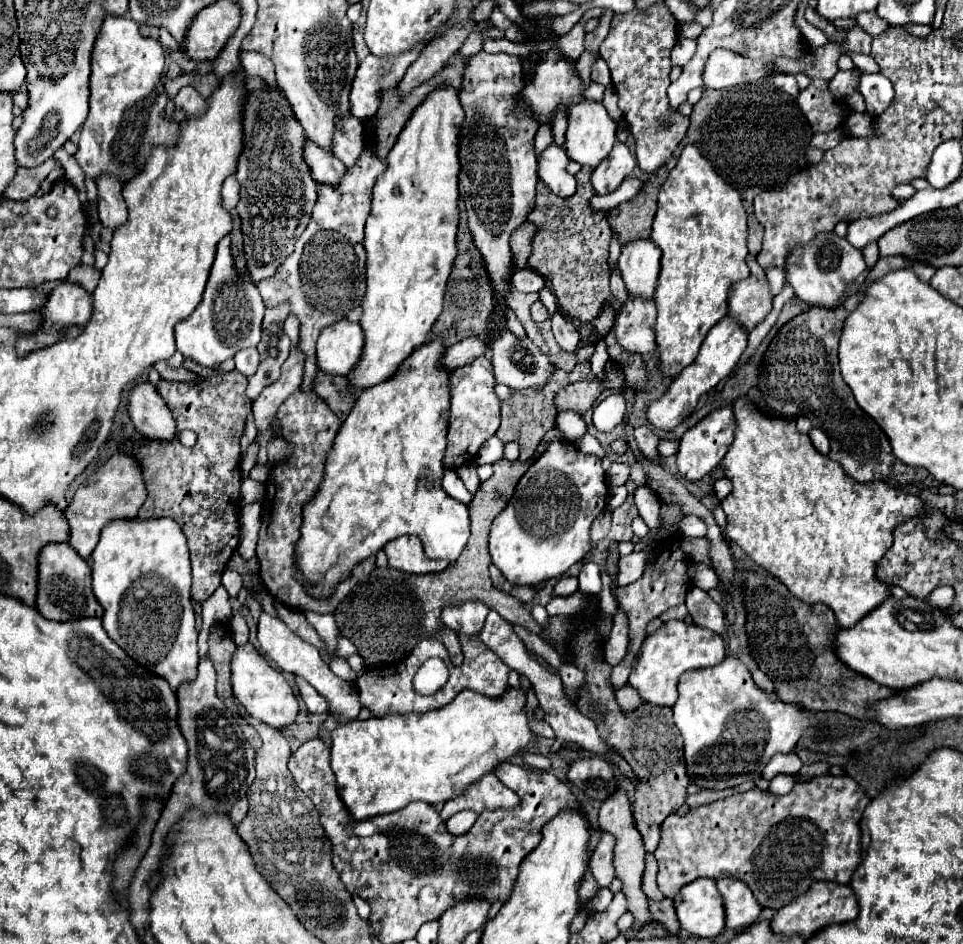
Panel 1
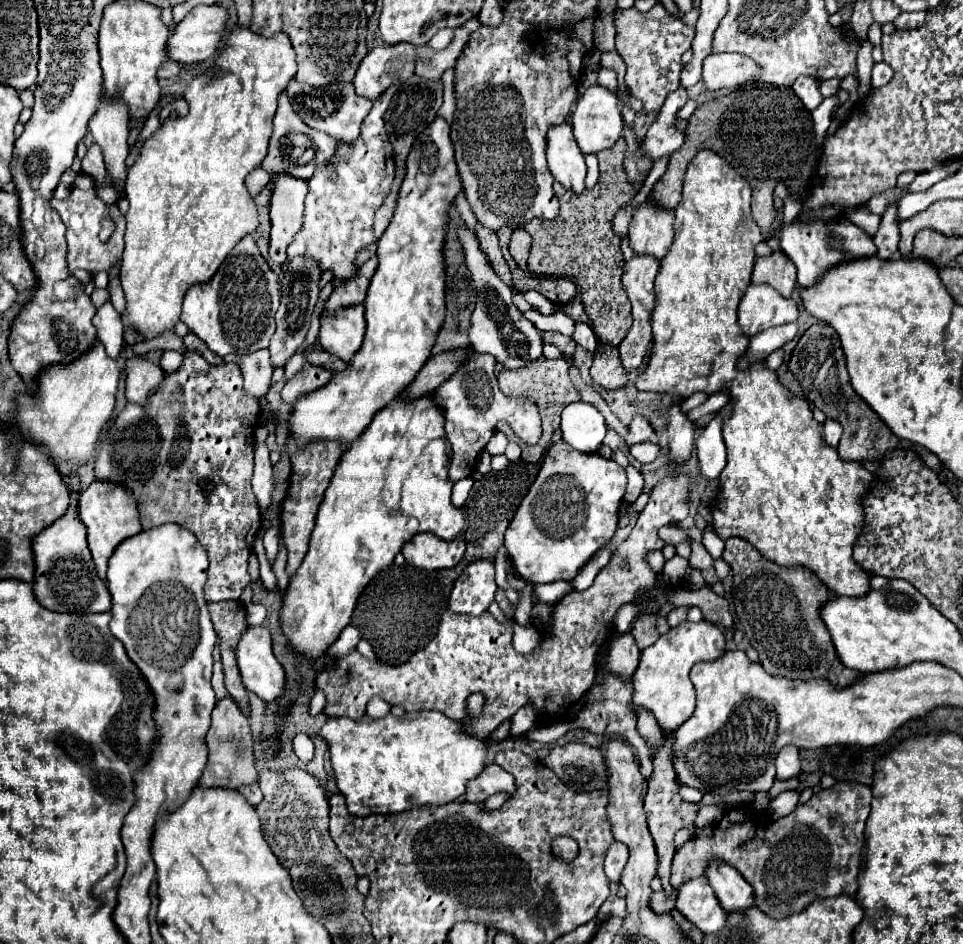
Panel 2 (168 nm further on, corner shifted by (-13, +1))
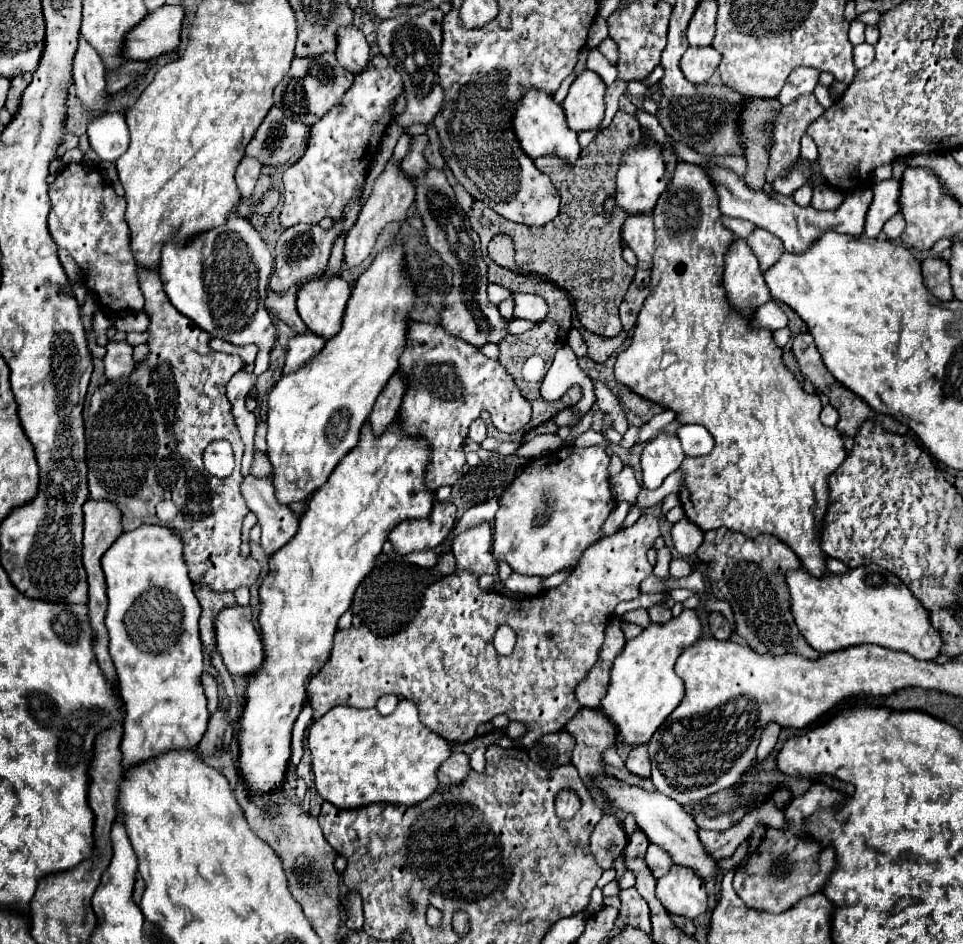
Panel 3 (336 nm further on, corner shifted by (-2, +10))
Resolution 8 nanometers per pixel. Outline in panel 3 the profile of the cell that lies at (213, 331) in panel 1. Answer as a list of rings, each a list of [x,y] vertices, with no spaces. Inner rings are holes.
[[[237,214],[229,216],[225,226],[219,226],[213,232],[205,232],[197,236],[187,246],[165,244],[161,252],[161,268],[159,268],[163,288],[171,304],[179,312],[183,312],[189,320],[193,320],[201,330],[205,330],[211,338],[221,338],[231,344],[257,344],[259,346],[259,354],[257,354],[255,370],[253,370],[257,372],[257,376],[267,370],[269,352],[275,342],[275,326],[271,322],[269,312],[265,312],[265,296],[267,296],[271,272],[273,272],[273,256],[267,244],[261,240],[251,220],[241,218]]]

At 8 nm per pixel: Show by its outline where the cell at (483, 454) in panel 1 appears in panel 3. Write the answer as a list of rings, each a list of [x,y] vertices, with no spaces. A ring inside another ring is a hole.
[[[477,418],[477,420],[471,424],[471,428],[469,428],[469,438],[475,440],[475,442],[481,442],[481,440],[485,440],[485,436],[487,436],[485,422],[483,422],[481,418]]]

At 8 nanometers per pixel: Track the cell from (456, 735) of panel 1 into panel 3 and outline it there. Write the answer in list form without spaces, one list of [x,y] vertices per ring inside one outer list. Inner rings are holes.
[[[401,700],[397,710],[389,716],[381,716],[375,708],[371,710],[355,710],[349,706],[331,708],[321,720],[315,720],[309,728],[309,750],[311,750],[311,766],[315,774],[315,786],[323,800],[329,800],[337,808],[361,808],[373,802],[383,804],[403,804],[415,806],[427,800],[437,788],[437,772],[439,764],[443,764],[451,756],[451,744],[443,736],[437,736],[431,728],[421,724],[417,706],[409,700]]]

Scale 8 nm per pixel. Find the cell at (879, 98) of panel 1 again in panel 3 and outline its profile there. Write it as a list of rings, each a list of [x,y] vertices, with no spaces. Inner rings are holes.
[[[863,42],[863,44],[855,46],[853,56],[855,56],[855,66],[857,68],[865,68],[865,66],[869,66],[875,60],[875,48],[871,44]]]

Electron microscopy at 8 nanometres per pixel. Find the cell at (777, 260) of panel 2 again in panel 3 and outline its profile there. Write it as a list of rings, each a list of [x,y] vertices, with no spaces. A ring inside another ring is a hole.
[[[755,228],[755,232],[747,238],[747,244],[753,250],[753,254],[757,256],[761,272],[769,270],[785,252],[781,240],[777,236],[773,236],[771,232],[765,232],[761,228]]]

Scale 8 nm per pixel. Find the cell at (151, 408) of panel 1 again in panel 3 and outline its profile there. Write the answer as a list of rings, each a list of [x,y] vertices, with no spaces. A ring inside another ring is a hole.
[[[109,342],[107,354],[105,354],[107,380],[131,376],[133,368],[137,368],[137,360],[133,358],[133,346],[127,342]]]

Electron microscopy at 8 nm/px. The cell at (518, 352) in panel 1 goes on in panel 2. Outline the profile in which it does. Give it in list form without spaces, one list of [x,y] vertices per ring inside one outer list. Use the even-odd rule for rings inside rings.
[[[460,223],[456,231],[458,231],[458,241],[464,253],[466,267],[470,271],[470,279],[476,285],[476,293],[478,293],[476,307],[470,319],[470,329],[468,329],[470,349],[474,349],[476,353],[494,355],[506,369],[520,369],[524,365],[530,365],[542,353],[540,331],[512,303],[512,289],[506,283],[502,283],[502,279],[490,267],[484,251],[480,249],[480,241],[476,233],[466,223]]]

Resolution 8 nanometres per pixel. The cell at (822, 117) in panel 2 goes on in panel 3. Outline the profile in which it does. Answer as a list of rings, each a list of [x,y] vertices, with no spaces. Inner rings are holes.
[[[805,134],[803,140],[801,140],[801,156],[807,158],[809,162],[815,162],[815,160],[817,160],[817,148],[815,148],[815,142],[813,142],[813,138],[809,138],[807,134]]]

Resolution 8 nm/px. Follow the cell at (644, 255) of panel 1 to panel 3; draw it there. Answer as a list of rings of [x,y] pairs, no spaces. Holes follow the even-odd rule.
[[[647,142],[629,148],[617,172],[617,206],[623,208],[629,216],[651,214],[665,188],[667,180],[665,180],[665,162],[661,158],[661,146],[655,142]]]

